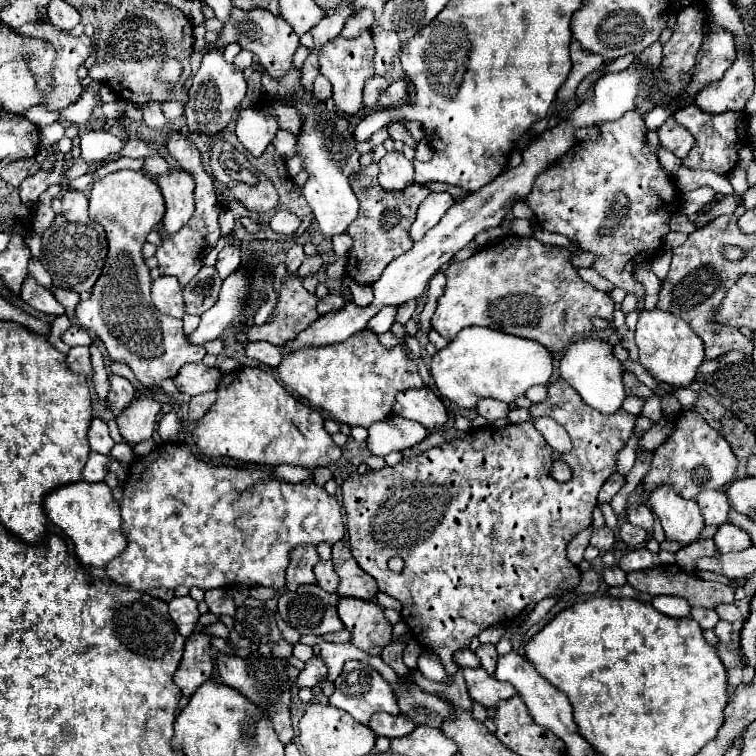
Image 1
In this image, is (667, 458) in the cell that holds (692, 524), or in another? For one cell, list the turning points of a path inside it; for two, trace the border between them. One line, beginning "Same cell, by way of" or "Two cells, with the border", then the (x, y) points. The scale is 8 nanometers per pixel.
Two cells, with the border (650, 490), (657, 489), (658, 487), (664, 485), (673, 485), (678, 495), (681, 495), (683, 498), (686, 499), (695, 499)

